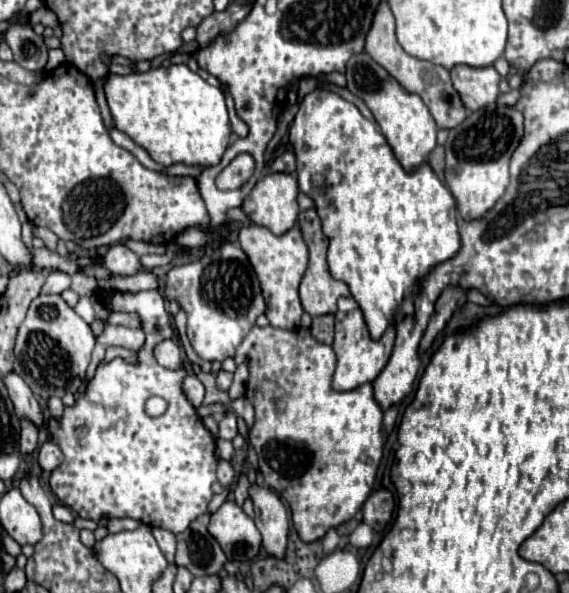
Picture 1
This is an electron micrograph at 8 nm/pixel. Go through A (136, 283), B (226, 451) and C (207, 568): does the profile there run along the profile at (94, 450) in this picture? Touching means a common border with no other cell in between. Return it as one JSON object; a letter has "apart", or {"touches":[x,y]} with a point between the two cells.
{"A":{"touches":[135,292]},"B":{"touches":[215,449]},"C":{"touches":[191,522]}}

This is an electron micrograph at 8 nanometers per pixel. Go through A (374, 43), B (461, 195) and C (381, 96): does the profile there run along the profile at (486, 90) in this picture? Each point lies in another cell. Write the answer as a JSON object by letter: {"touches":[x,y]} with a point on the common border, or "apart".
{"A":{"touches":[457,92]},"B":{"touches":[482,107]},"C":"apart"}

